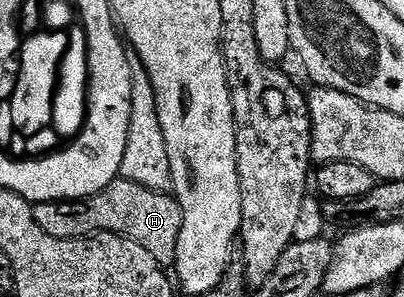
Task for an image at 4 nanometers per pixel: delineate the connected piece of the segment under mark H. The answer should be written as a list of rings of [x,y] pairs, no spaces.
[[[124,178],[112,180],[100,193],[81,201],[55,201],[33,204],[36,225],[57,239],[84,239],[95,233],[124,235],[144,245],[152,257],[164,269],[173,268],[176,261],[176,245],[180,241],[182,210],[173,194],[153,191],[139,183]]]

